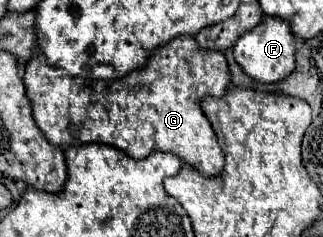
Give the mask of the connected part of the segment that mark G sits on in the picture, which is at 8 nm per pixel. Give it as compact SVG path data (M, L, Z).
M179 35L171 39L169 43L157 47L147 65L141 69L131 71L123 79L115 81L103 81L103 79L83 79L83 77L71 77L65 75L61 69L51 67L41 49L33 51L33 57L29 59L23 75L27 95L33 103L33 119L45 133L45 137L55 143L57 147L67 145L85 145L85 143L105 143L111 147L117 147L125 151L131 157L143 159L151 151L161 149L175 153L179 159L183 159L187 165L195 165L203 175L217 175L219 169L223 169L223 151L217 143L215 131L209 123L209 119L203 115L199 107L201 97L221 97L229 85L229 69L223 51L217 49L203 49L191 35Z

